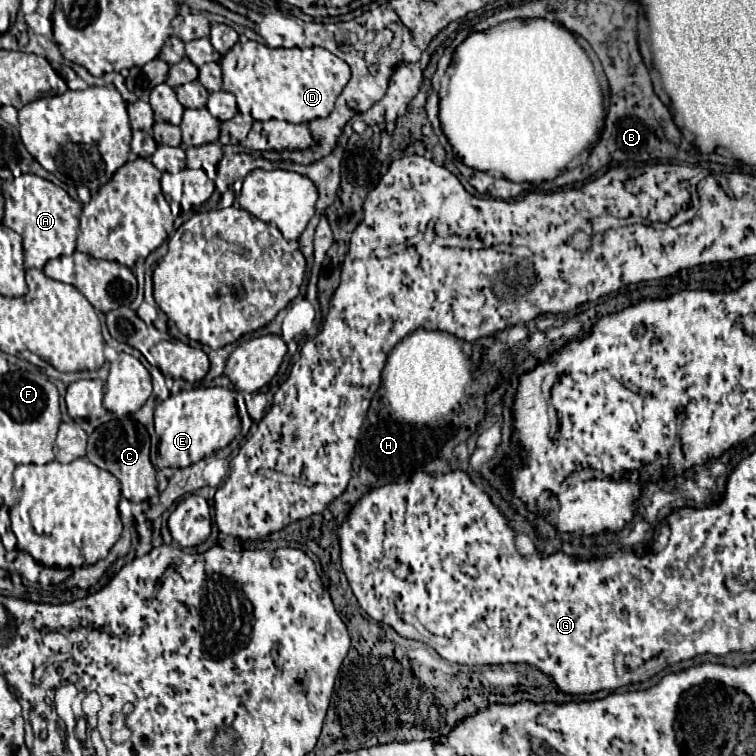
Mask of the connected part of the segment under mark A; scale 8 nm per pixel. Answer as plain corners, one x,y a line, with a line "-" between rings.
22,174
4,186
4,198
6,206
2,224
22,236
26,268
44,268
44,264
52,258
74,254
82,206
72,200
60,186
36,174

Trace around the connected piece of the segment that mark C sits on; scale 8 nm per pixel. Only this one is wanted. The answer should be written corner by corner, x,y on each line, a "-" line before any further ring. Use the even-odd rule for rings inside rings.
132,418
126,420
110,420
102,426
98,426
90,436
88,436
88,454
86,458
96,464
102,470
108,470
114,474
120,484
122,484
122,494
130,502
144,502
152,494
158,494
156,490
156,470
150,462
150,438
144,426
134,422

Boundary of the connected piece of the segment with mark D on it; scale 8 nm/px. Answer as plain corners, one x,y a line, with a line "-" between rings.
252,40
232,46
220,66
224,90
236,96
238,110
262,122
274,118
300,124
326,118
350,78
350,66
324,48
268,48

